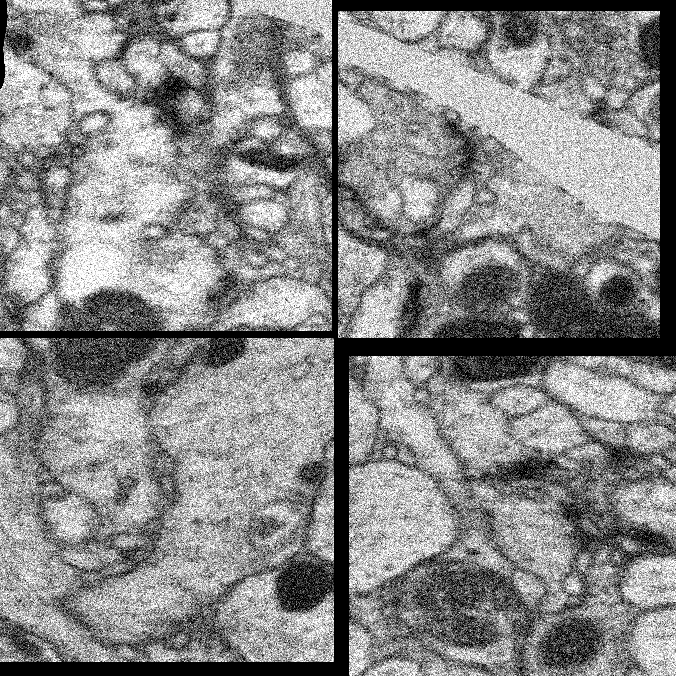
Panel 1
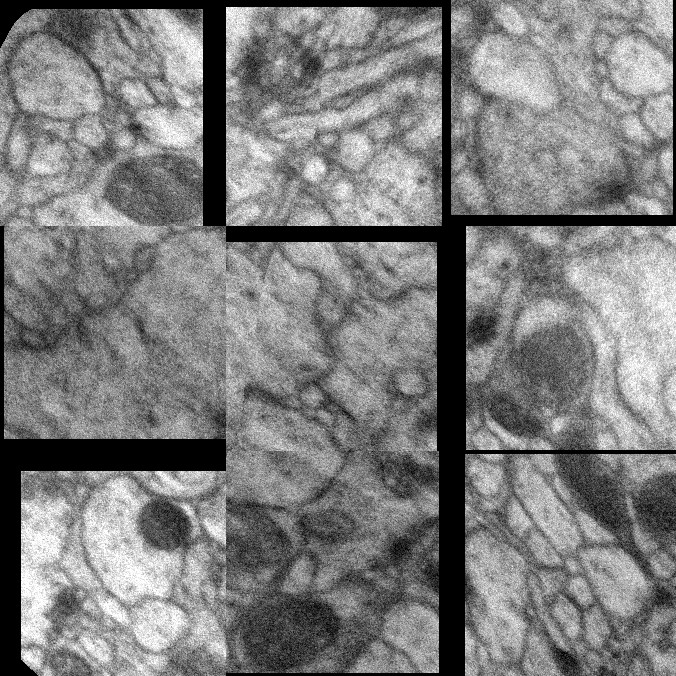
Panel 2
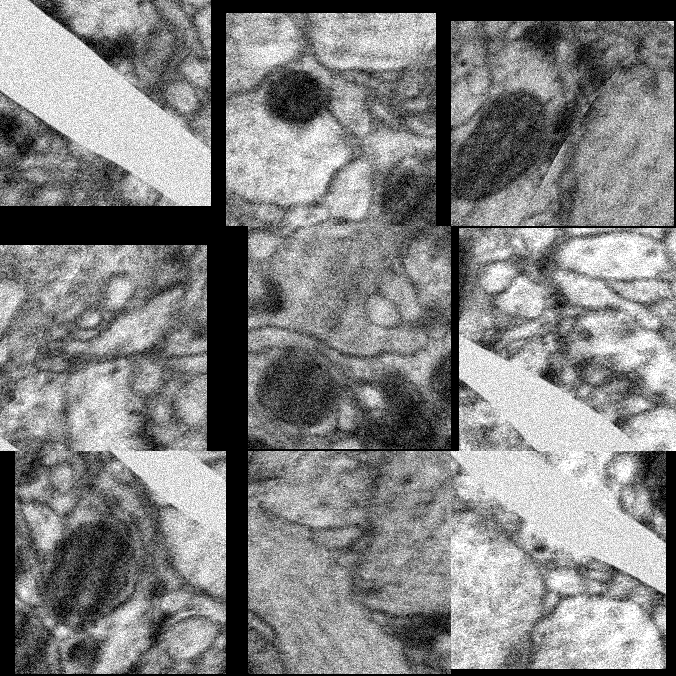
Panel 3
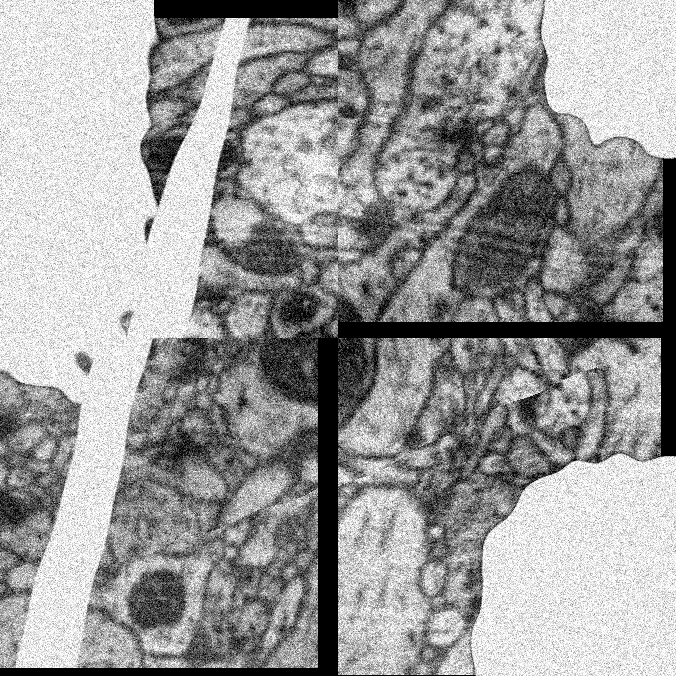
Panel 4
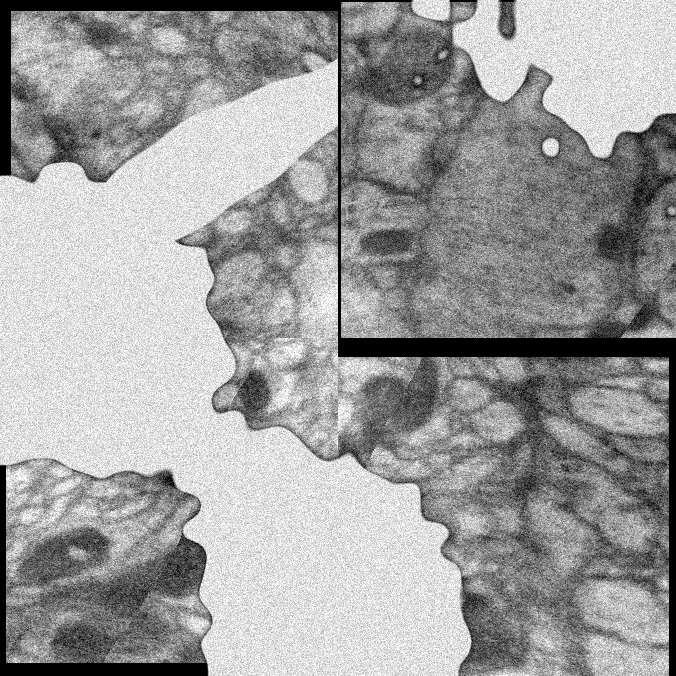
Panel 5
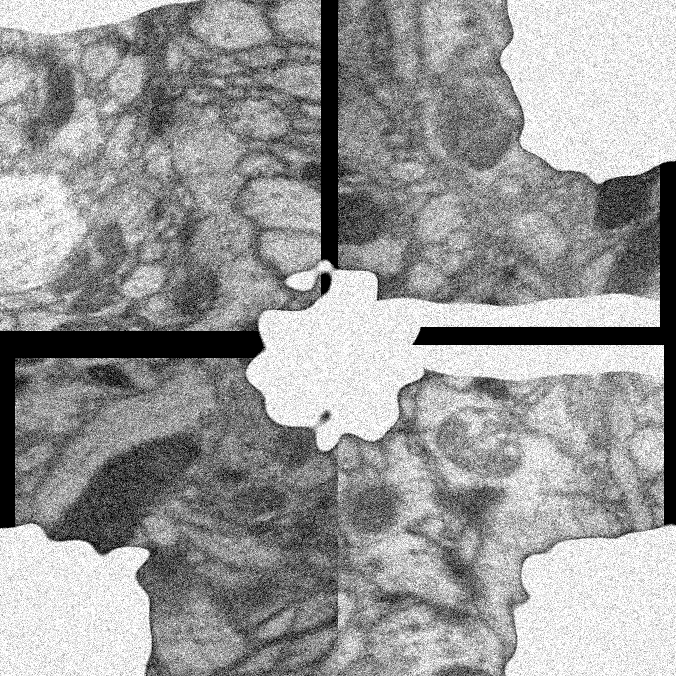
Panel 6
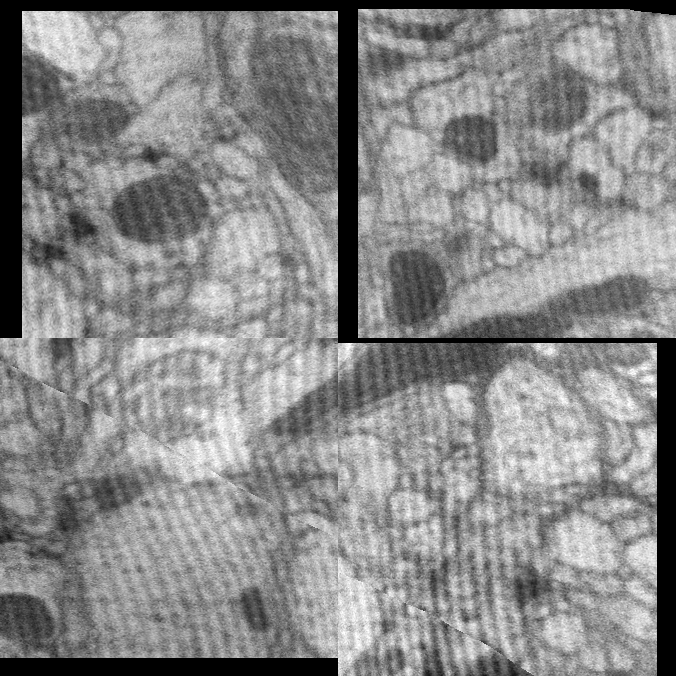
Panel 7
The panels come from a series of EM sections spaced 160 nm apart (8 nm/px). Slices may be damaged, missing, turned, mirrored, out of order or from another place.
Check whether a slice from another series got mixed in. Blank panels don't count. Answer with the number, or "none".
4

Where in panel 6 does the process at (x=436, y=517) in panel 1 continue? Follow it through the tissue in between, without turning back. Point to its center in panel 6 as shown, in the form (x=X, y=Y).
(x=17, y=239)

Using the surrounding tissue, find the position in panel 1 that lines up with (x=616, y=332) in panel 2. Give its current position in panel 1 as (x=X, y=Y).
(x=520, y=237)

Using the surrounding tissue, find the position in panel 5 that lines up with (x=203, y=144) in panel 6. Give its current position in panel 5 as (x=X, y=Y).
(x=563, y=522)

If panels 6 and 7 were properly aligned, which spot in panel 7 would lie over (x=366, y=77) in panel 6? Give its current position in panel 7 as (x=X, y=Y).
(x=211, y=23)

